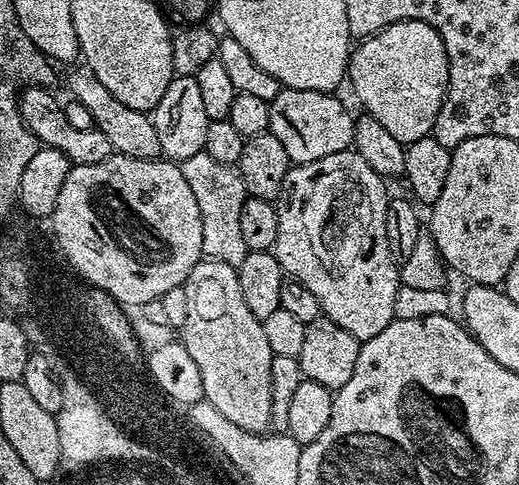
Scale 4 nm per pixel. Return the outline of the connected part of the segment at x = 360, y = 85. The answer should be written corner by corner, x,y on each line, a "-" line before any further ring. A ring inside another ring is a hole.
397,21
375,35
368,35
351,52
349,64
349,83
355,86
355,95
363,102
362,110
366,114
377,117
393,137
404,145
417,141
421,137
431,134
433,125
437,121
437,113
447,95
447,50
437,33
425,21

